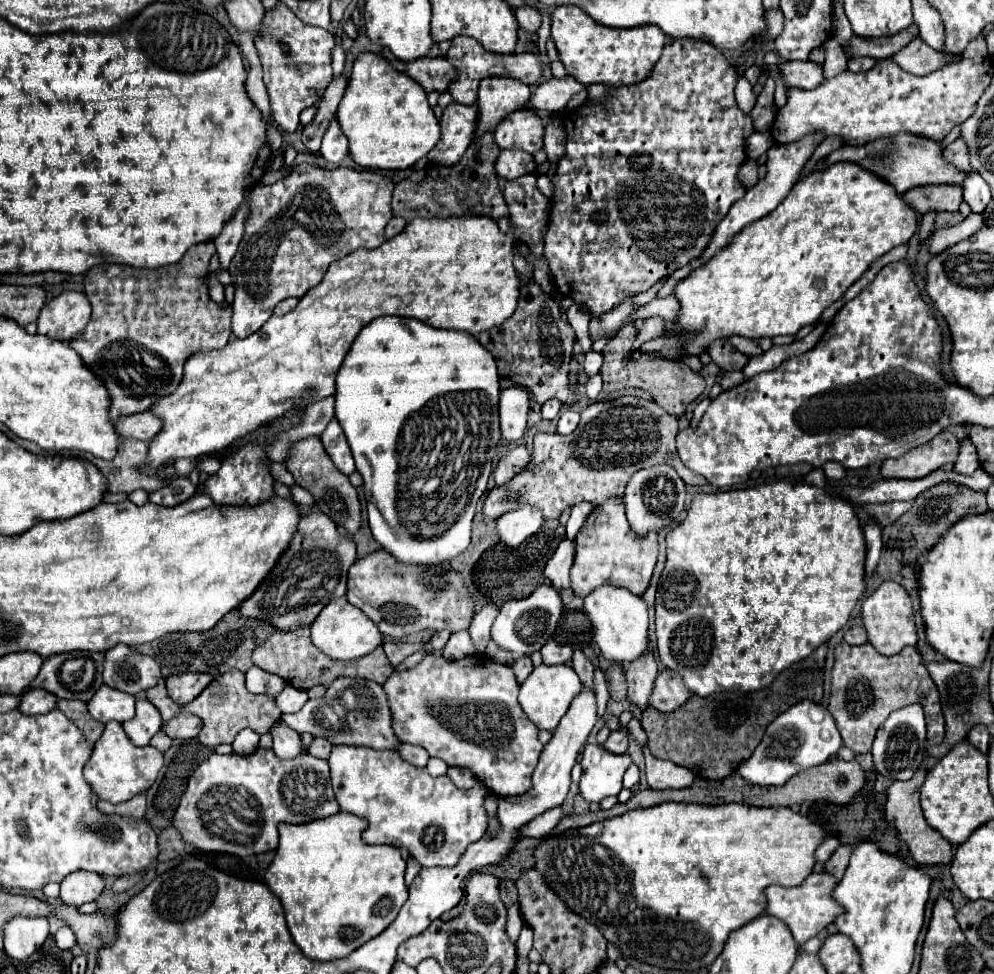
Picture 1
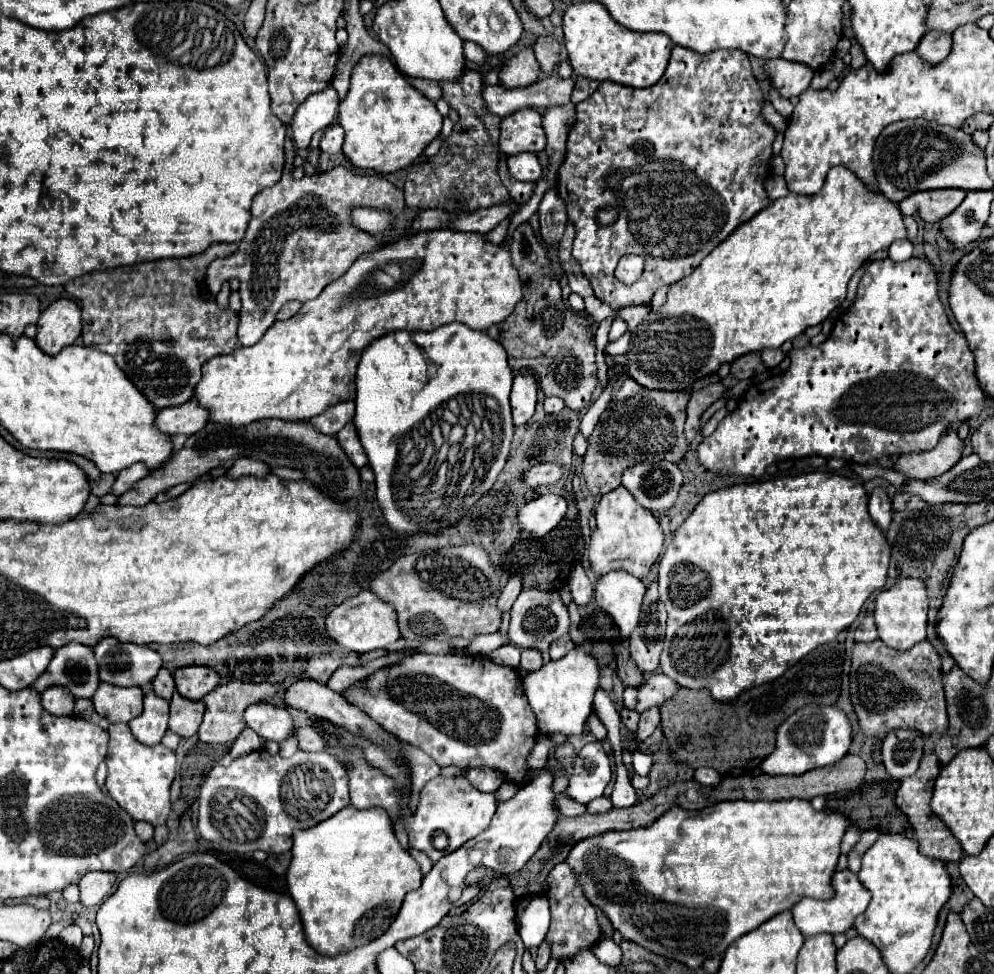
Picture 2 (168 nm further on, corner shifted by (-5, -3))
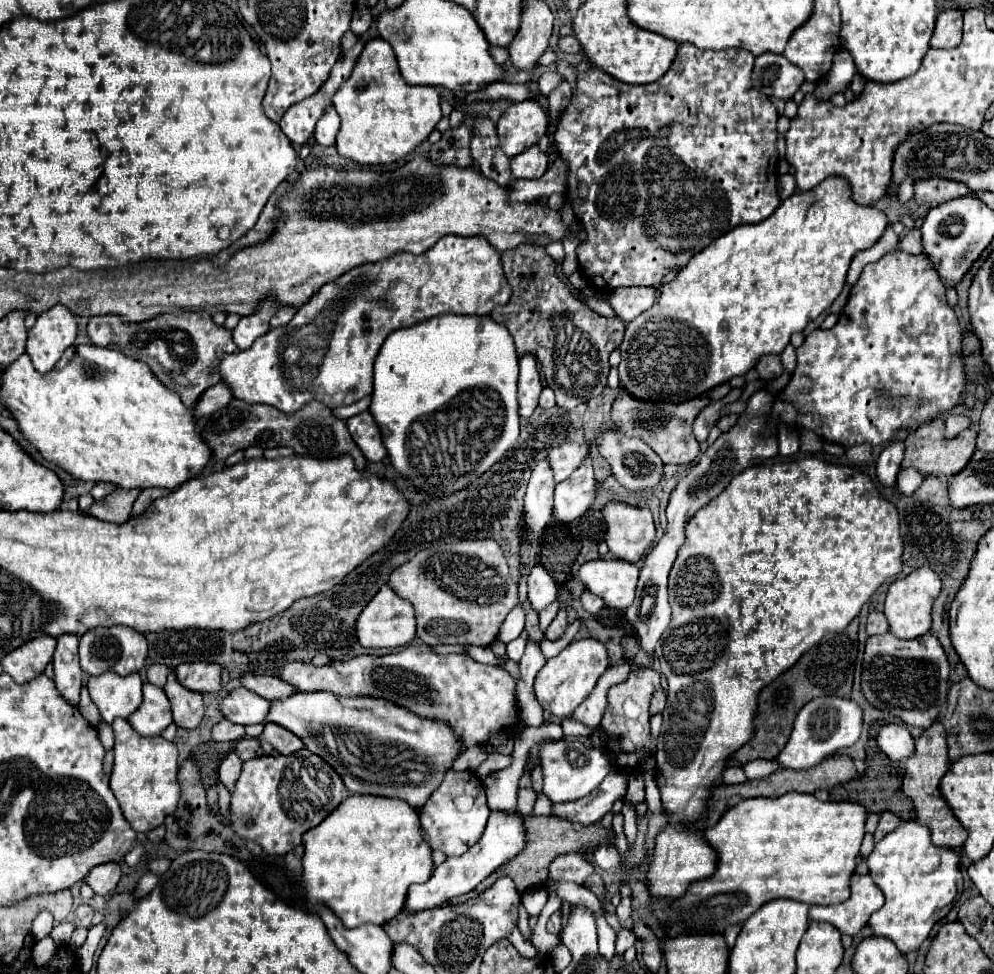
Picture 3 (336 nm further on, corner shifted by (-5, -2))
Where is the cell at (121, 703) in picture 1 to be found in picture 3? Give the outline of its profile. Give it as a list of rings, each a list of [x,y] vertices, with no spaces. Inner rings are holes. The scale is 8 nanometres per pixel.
[[[99,675],[89,677],[87,689],[93,703],[99,707],[103,721],[113,723],[117,717],[127,719],[143,703],[141,677],[137,675]]]

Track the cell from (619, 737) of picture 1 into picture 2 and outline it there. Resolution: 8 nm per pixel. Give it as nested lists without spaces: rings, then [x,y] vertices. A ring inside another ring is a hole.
[[[649,708],[641,714],[641,720],[639,720],[639,730],[637,730],[637,736],[639,740],[647,740],[653,730],[659,726],[659,708]]]

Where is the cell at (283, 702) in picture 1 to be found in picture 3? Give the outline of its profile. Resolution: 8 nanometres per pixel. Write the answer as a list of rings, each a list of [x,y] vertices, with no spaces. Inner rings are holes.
[[[447,771],[441,787],[433,791],[433,795],[421,807],[419,819],[425,841],[433,851],[441,851],[445,855],[461,855],[481,837],[489,813],[491,809],[487,805],[481,779],[475,777],[473,773]]]

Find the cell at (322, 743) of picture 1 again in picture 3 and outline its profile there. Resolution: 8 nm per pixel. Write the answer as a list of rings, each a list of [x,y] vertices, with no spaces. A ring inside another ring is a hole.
[[[265,723],[265,729],[263,733],[257,737],[257,741],[263,745],[263,743],[271,743],[279,753],[283,755],[289,755],[289,753],[295,753],[295,751],[301,751],[305,745],[303,741],[291,733],[291,731],[285,731],[283,727],[279,727],[277,723]]]

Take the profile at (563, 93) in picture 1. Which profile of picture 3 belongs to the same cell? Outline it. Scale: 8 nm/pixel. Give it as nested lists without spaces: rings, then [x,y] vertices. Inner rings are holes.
[[[547,71],[547,73],[543,73],[541,77],[539,77],[539,81],[537,81],[537,87],[539,87],[539,93],[541,95],[549,95],[561,81],[565,81],[565,77],[561,75],[561,73],[551,73],[551,71]]]

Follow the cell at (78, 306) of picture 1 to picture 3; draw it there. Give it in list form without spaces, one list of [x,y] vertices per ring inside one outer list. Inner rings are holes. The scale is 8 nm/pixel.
[[[61,305],[51,307],[41,313],[27,333],[27,347],[33,365],[37,371],[45,373],[61,359],[63,351],[73,345],[77,337],[75,315]]]

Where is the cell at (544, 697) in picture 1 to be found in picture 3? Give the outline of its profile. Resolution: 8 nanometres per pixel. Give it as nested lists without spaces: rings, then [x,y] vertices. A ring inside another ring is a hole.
[[[579,639],[571,641],[557,657],[549,659],[545,667],[535,677],[535,695],[543,711],[549,711],[553,717],[569,717],[593,691],[597,679],[607,671],[607,649],[601,641]]]

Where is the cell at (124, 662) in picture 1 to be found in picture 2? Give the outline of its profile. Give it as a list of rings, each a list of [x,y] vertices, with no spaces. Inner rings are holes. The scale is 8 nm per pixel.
[[[113,638],[95,644],[93,654],[99,666],[99,678],[109,684],[143,686],[151,682],[161,668],[161,656],[149,646],[123,644]]]

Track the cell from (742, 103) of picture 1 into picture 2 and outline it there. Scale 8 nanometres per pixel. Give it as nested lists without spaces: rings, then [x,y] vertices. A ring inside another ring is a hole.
[[[769,102],[765,104],[763,112],[765,112],[763,116],[765,116],[765,118],[767,118],[767,120],[773,124],[773,126],[775,126],[775,130],[785,132],[785,128],[787,128],[787,118],[783,118],[783,116],[781,116],[781,114],[779,114],[779,112],[777,112],[777,110],[775,110],[775,108],[769,104]]]

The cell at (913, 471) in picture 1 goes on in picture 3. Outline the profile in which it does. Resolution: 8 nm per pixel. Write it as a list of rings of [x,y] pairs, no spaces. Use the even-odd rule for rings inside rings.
[[[941,417],[933,419],[933,423],[927,423],[925,427],[919,427],[905,439],[905,457],[901,461],[901,467],[913,467],[923,475],[935,475],[935,477],[951,477],[957,471],[965,467],[965,463],[971,459],[975,451],[975,431],[967,429],[959,433],[953,439],[945,437],[945,421]]]

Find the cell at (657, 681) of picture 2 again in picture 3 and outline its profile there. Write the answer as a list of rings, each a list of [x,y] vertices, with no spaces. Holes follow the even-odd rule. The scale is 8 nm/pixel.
[[[635,667],[625,683],[613,685],[607,693],[609,705],[603,715],[601,727],[609,731],[607,749],[615,753],[615,765],[621,771],[631,769],[629,773],[633,773],[633,769],[639,769],[639,763],[655,751],[655,741],[651,741],[649,737],[649,701],[657,687],[661,687],[661,673],[657,673],[655,669]]]

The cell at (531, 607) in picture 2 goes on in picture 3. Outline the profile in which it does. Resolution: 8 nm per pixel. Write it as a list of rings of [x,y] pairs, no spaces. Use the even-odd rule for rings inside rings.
[[[537,563],[537,567],[533,567],[533,571],[529,573],[529,579],[527,579],[527,587],[529,587],[529,593],[527,593],[527,601],[531,605],[531,609],[539,615],[547,605],[551,605],[555,601],[555,595],[557,595],[557,587],[551,579],[551,575]]]

